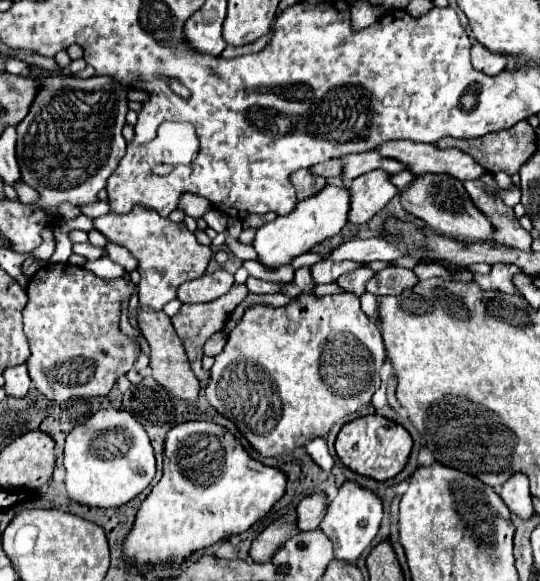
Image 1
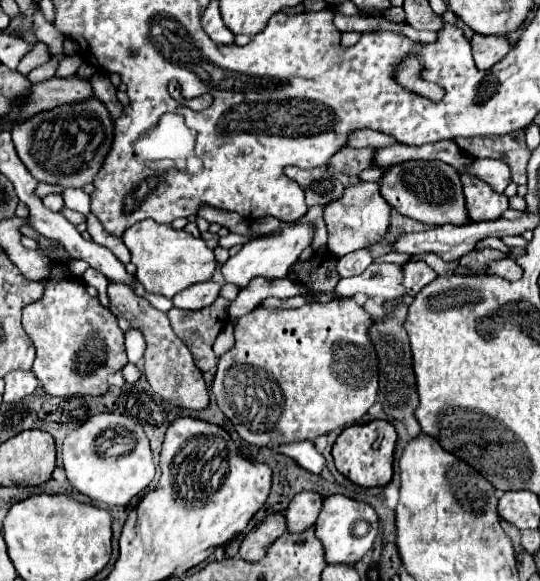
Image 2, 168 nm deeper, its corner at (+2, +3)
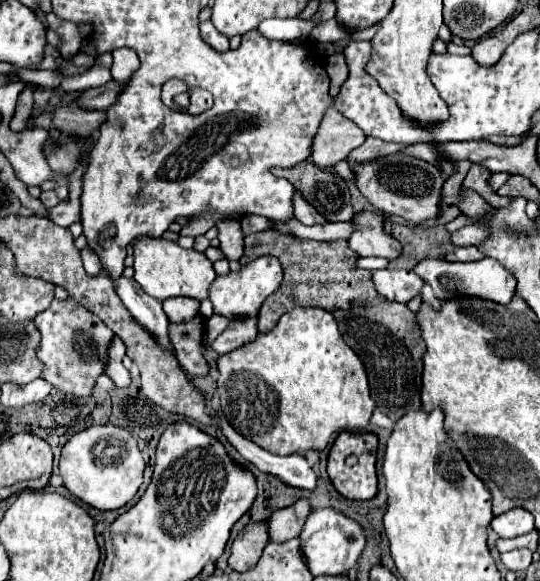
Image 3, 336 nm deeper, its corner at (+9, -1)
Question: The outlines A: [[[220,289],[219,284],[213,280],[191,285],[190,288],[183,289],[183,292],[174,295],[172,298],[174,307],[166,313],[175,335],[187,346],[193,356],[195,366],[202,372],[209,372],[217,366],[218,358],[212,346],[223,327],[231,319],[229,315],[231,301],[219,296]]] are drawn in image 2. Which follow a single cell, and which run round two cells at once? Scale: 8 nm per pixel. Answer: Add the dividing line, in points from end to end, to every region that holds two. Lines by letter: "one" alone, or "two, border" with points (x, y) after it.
A: two, border (218, 295), (207, 306), (196, 308), (193, 311), (174, 306)

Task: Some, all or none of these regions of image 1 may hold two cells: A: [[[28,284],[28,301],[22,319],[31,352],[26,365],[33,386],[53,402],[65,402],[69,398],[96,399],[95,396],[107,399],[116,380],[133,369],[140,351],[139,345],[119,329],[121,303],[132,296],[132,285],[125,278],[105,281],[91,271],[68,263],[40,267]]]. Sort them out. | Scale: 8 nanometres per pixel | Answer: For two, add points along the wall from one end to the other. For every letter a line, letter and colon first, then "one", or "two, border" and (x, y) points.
A: one

